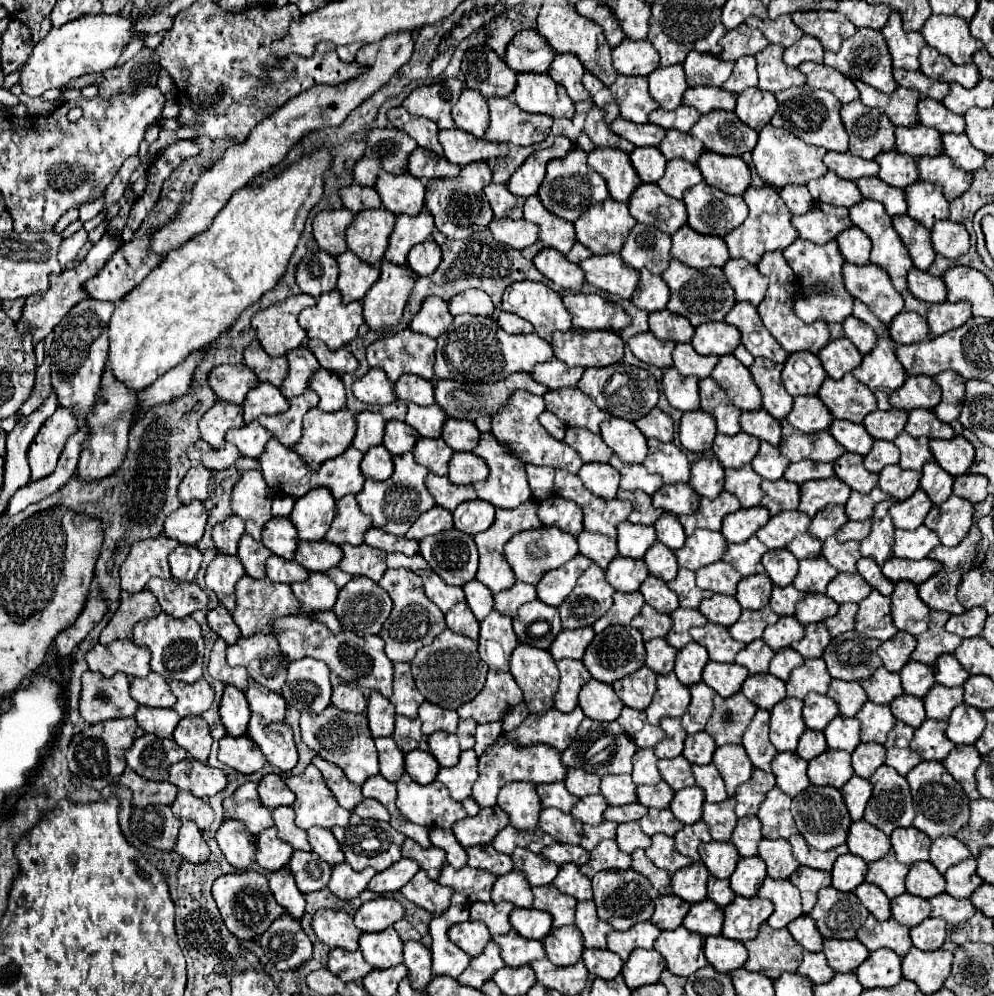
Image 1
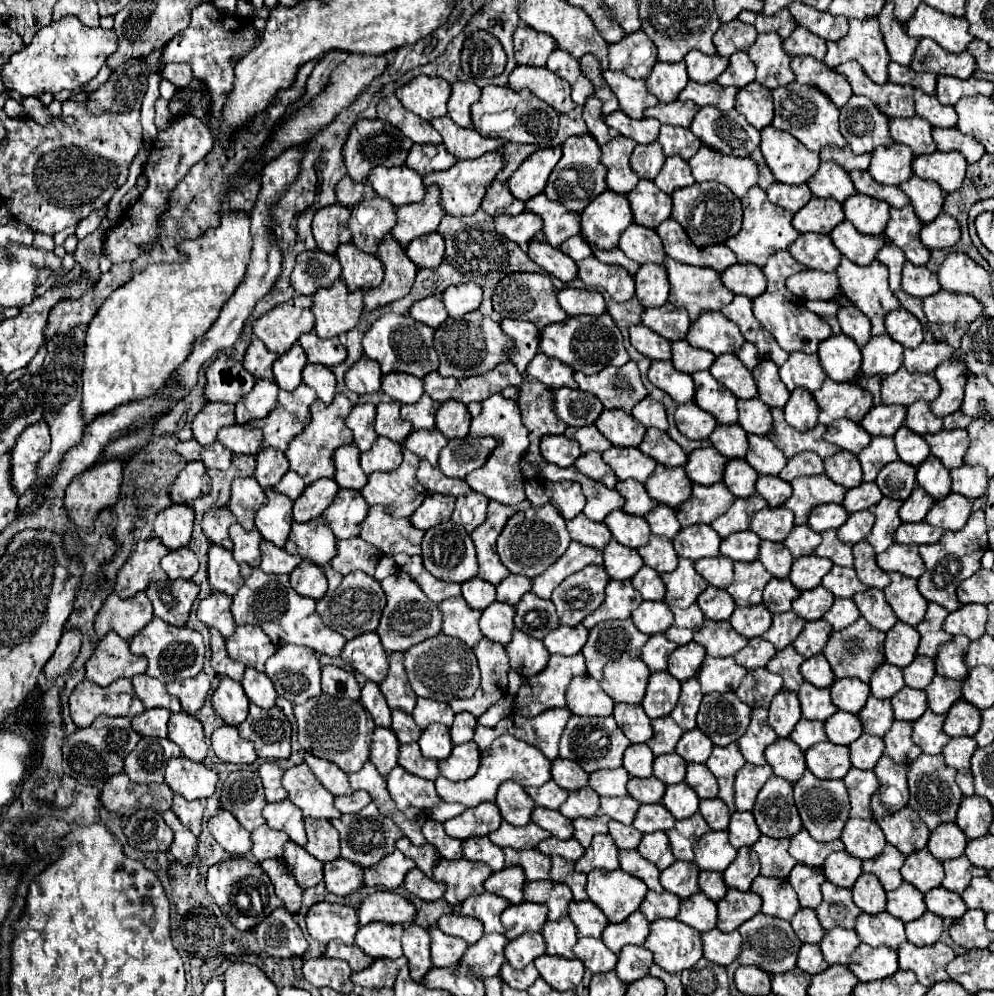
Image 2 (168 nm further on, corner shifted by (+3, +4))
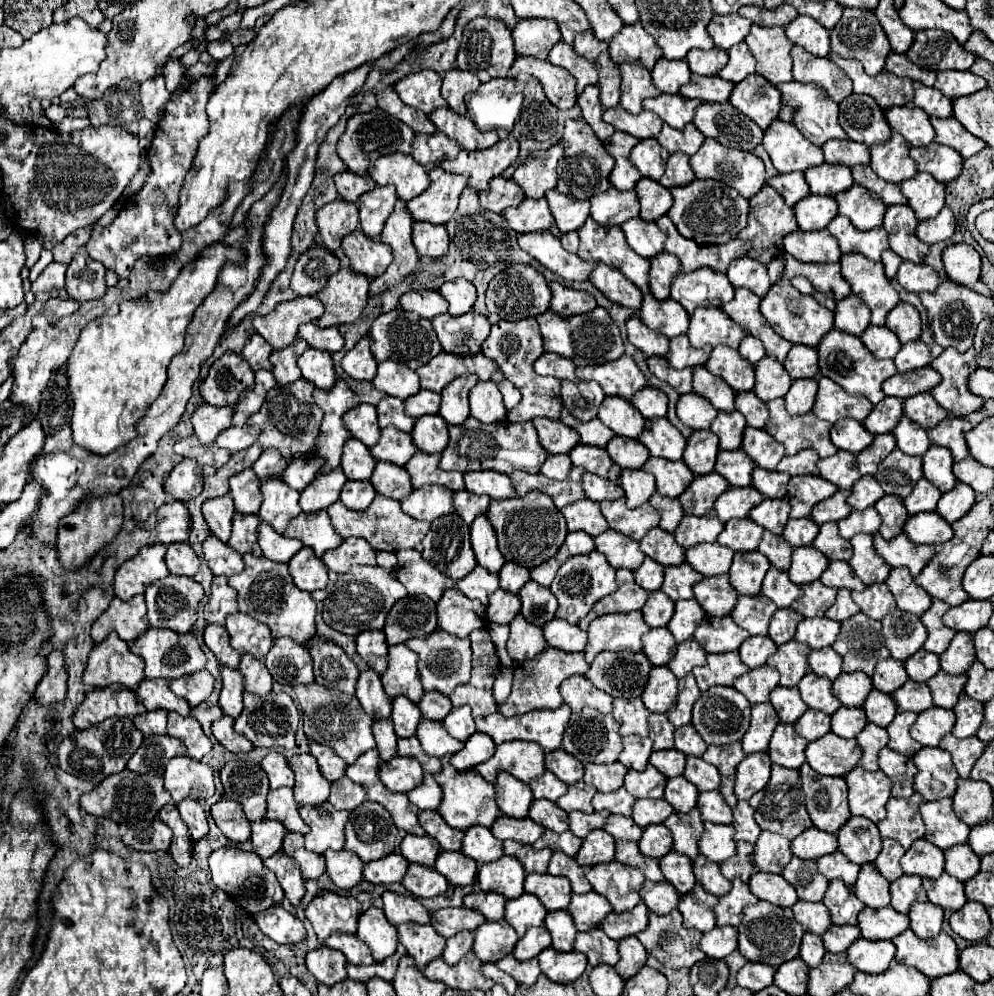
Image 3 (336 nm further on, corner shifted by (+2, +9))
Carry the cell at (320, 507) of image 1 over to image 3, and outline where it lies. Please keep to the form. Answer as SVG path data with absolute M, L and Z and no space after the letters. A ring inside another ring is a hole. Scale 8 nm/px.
M336 468L330 474L316 476L300 494L302 512L318 512L334 504L340 498L340 490L344 484L346 484L346 476L342 468Z

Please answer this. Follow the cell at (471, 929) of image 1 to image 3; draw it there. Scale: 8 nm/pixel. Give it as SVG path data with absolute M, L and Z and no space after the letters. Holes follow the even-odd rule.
M442 908L432 912L432 926L440 936L454 936L462 930L474 932L480 924L484 924L486 918L480 912L468 910L468 908Z

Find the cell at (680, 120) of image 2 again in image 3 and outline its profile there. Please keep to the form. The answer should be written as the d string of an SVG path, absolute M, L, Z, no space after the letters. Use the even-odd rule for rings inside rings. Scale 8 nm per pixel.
M662 94L658 98L644 100L644 110L658 114L666 124L672 128L684 128L694 118L694 110L698 108L700 100L688 100L680 94Z

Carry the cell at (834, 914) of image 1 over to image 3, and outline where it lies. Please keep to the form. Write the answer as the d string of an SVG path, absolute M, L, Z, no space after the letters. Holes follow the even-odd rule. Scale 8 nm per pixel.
M832 880L822 898L822 904L830 910L832 924L856 924L858 912L864 904L854 896L852 888L848 888L842 880Z

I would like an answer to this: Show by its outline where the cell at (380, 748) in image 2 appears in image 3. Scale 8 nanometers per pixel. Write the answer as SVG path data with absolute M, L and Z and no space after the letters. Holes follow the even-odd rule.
M384 718L384 720L374 722L372 732L374 732L374 738L376 738L376 748L378 748L380 760L382 762L392 760L396 756L396 740L398 740L394 726L392 726L392 720Z

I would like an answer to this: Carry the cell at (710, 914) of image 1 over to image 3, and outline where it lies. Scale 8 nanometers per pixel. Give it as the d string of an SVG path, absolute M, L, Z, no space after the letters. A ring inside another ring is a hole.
M696 882L696 886L680 898L678 910L684 916L686 928L696 928L700 932L712 930L716 926L716 916L714 916L714 906L716 906L716 896L708 894L702 884Z

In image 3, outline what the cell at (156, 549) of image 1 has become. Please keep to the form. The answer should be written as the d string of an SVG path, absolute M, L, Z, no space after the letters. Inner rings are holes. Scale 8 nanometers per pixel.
M150 544L140 548L138 556L132 556L118 568L114 578L114 592L122 600L130 600L136 594L142 594L152 582L168 576L164 562L164 544Z

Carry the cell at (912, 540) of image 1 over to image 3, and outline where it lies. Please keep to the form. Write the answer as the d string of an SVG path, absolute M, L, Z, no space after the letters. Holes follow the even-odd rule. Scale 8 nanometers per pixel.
M920 512L910 516L904 524L904 534L914 544L936 544L946 542L954 536L952 526L936 512Z

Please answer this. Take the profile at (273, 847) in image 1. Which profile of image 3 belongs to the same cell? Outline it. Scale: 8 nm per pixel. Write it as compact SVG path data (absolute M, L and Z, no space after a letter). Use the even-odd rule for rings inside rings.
M260 820L252 824L252 848L260 858L270 858L272 854L280 852L282 840L286 836L286 828L276 820Z

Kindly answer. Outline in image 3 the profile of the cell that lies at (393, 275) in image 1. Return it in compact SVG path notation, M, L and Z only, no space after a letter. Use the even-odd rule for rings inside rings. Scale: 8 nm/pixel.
M404 200L396 202L396 208L390 214L390 218L380 234L380 240L392 248L394 262L388 266L388 270L382 276L378 276L370 282L372 296L378 292L384 292L386 288L390 288L394 284L400 284L406 276L412 276L412 272L420 260L420 256L412 244L412 216L406 210Z

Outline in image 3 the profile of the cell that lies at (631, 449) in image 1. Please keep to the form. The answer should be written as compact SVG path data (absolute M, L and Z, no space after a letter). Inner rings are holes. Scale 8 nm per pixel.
M618 396L604 398L598 410L598 420L604 426L612 428L618 436L626 436L626 438L638 438L640 432L644 430L642 414L628 400Z

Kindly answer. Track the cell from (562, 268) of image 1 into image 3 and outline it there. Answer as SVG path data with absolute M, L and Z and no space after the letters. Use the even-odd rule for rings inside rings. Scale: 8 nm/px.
M548 230L518 234L518 244L542 266L562 276L564 280L588 280L592 268L596 266L596 262L586 262L578 254L566 252L560 240L552 236Z

